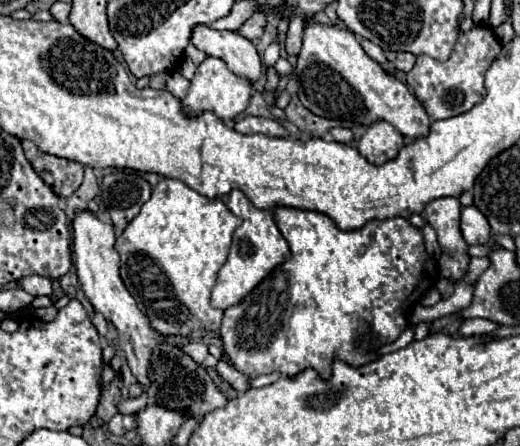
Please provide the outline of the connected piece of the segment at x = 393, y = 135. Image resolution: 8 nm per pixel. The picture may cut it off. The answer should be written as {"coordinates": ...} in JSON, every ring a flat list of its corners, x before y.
{"coordinates":[[376,121,366,129,362,139,358,141,358,151,370,163,382,165,394,159,402,145,404,137,400,131,396,131,388,121]]}

